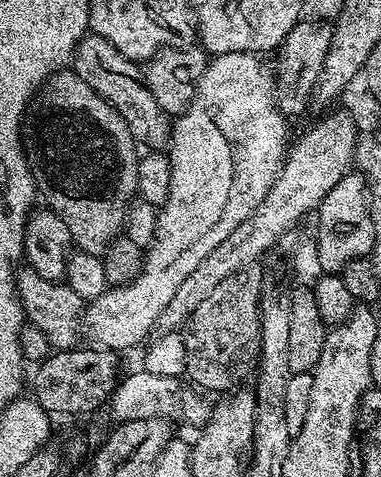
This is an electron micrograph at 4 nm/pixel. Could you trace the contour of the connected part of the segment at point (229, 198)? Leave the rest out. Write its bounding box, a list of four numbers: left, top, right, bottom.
[83,51,289,353]

